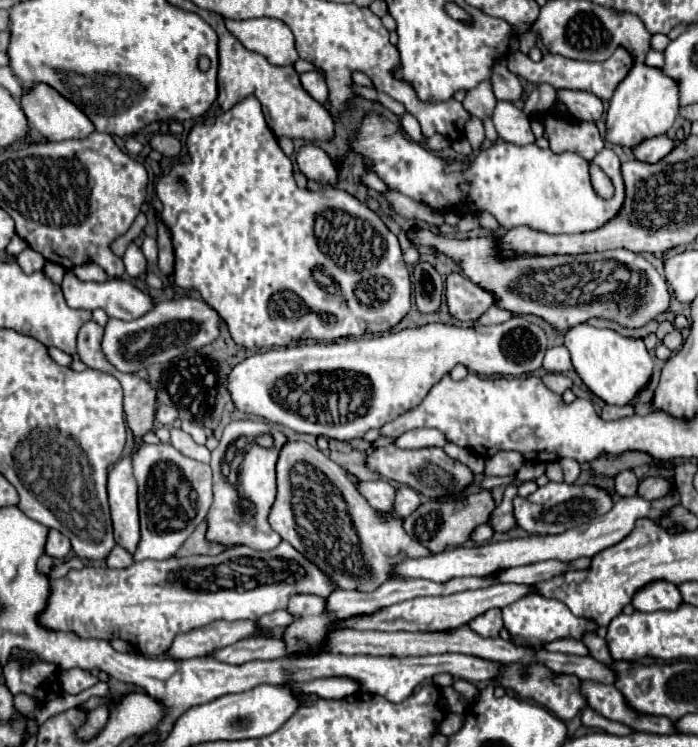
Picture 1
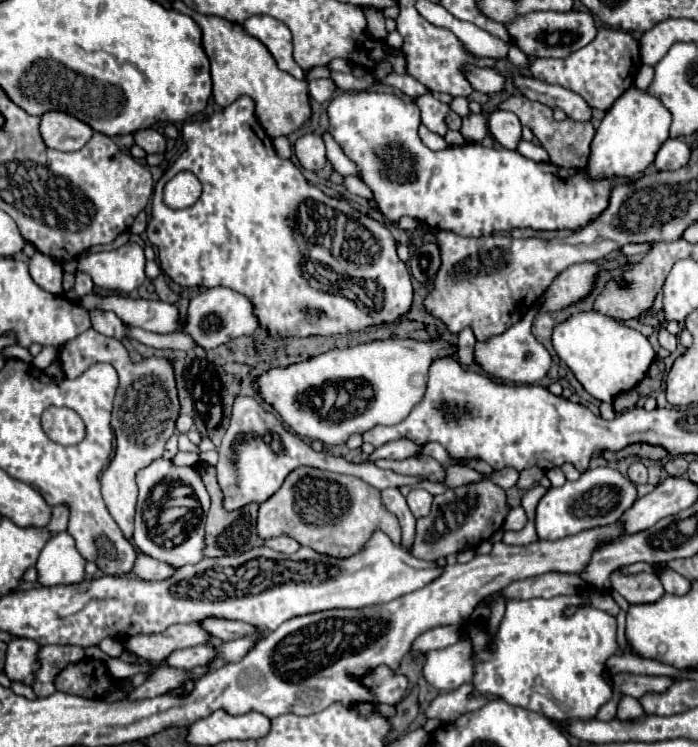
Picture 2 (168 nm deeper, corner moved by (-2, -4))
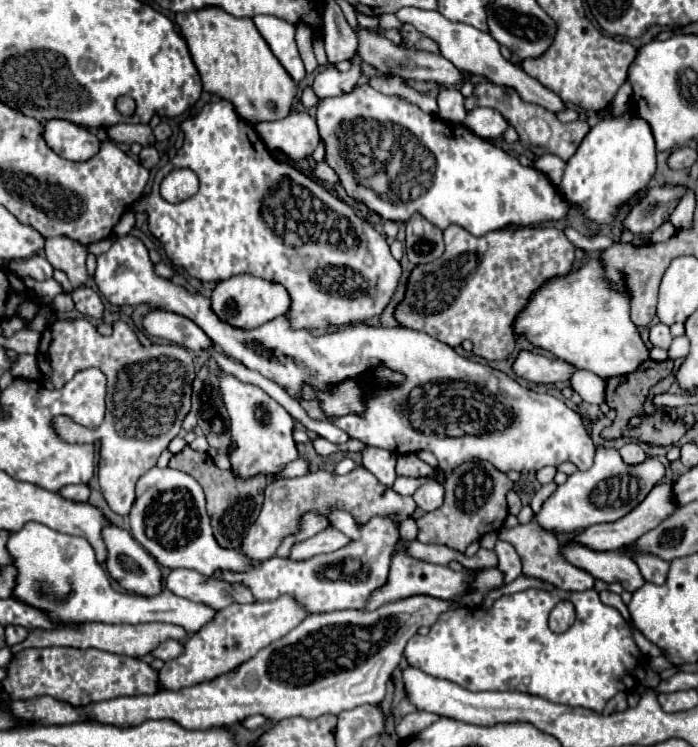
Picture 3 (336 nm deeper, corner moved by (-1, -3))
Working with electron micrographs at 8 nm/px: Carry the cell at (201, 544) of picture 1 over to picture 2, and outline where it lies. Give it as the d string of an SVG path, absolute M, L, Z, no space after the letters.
M198 463L198 473L202 475L202 481L208 489L208 495L212 499L208 519L206 519L206 557L224 557L224 555L240 555L244 551L250 551L258 547L258 535L256 535L256 513L258 503L250 503L238 511L226 511L222 507L222 491L216 481L216 467Z

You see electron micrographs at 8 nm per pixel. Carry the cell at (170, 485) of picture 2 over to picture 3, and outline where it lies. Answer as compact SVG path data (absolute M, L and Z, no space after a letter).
M151 468L137 480L137 500L129 514L133 538L167 568L191 568L209 576L215 570L247 570L251 560L237 550L217 546L211 534L209 514L205 510L205 494L199 482L173 468Z

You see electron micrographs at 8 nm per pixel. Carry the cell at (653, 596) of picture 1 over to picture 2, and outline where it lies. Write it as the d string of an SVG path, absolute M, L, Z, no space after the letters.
M616 569L610 575L610 583L628 603L654 603L664 595L662 583L654 573L628 575Z

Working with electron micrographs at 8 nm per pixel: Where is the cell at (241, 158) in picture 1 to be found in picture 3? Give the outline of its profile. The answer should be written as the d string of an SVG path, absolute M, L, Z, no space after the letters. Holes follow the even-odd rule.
M219 100L219 102L211 102L211 104L205 104L203 110L193 116L193 118L187 118L181 122L181 130L185 134L185 142L181 146L181 150L177 152L177 156L167 162L157 174L155 174L155 180L153 180L153 186L151 186L151 194L147 198L141 198L139 202L133 204L133 210L139 212L139 210L145 210L147 216L149 216L149 232L163 244L165 248L165 254L169 258L169 262L173 266L179 266L183 270L187 270L189 276L197 278L197 280L203 280L203 282L221 282L221 280L227 280L231 276L237 276L237 274L251 274L251 276L257 276L257 278L263 278L263 280L269 280L269 282L275 282L275 284L281 284L287 292L289 292L289 298L291 298L291 306L287 310L287 320L291 324L293 330L315 330L315 328L327 328L327 326L347 326L347 324L353 324L353 322L365 322L373 316L381 316L385 306L391 302L395 290L397 290L397 284L399 284L399 278L401 278L401 264L391 256L389 252L389 244L385 242L383 234L377 232L367 220L359 218L351 206L347 206L343 200L339 200L337 196L333 196L329 190L325 190L323 186L319 186L313 178L305 176L301 170L297 170L295 166L291 164L283 164L283 162L277 162L271 152L267 150L267 146L263 144L263 140L259 138L257 130L253 124L249 124L247 120L243 120L233 104L229 100ZM177 168L189 168L193 172L197 172L197 178L199 178L199 192L195 196L191 196L189 200L181 202L181 204L169 204L161 198L159 194L159 184L161 180L171 172L171 170L177 170Z

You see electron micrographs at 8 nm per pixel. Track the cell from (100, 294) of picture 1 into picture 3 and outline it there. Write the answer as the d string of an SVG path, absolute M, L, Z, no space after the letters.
M153 308L143 318L143 330L151 336L165 338L189 350L203 350L213 344L195 322L191 322L189 318L181 314L163 310L163 308Z

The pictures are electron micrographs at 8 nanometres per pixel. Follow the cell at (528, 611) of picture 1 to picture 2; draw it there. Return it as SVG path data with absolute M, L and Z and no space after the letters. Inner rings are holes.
M558 595L550 599L508 599L506 613L496 633L490 635L486 621L474 623L472 619L462 627L458 643L438 651L426 651L422 675L440 691L454 691L464 683L472 683L474 691L482 695L500 697L510 705L542 713L552 721L564 721L572 717L594 719L598 709L612 699L612 685L602 677L606 673L606 661L612 655L622 655L622 649L616 641L616 617L592 607L588 599L582 599L580 595ZM568 605L576 607L572 617L564 617L564 609ZM490 641L496 643L494 649L490 649Z

